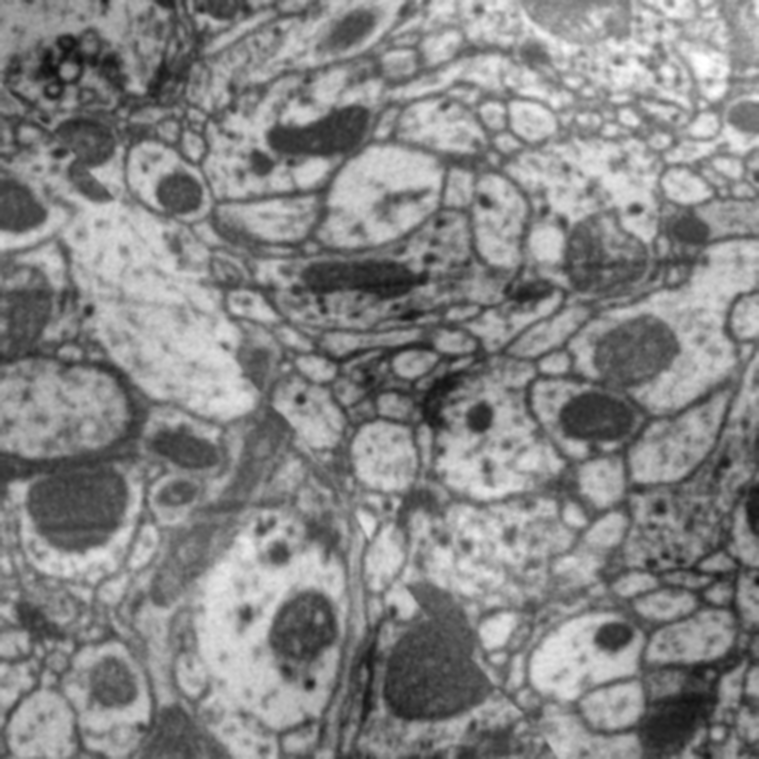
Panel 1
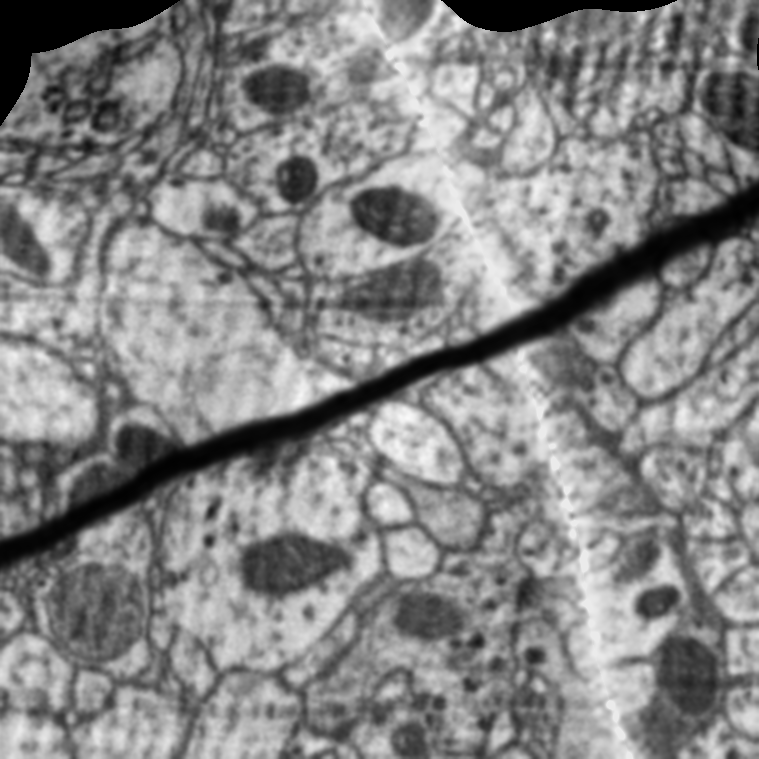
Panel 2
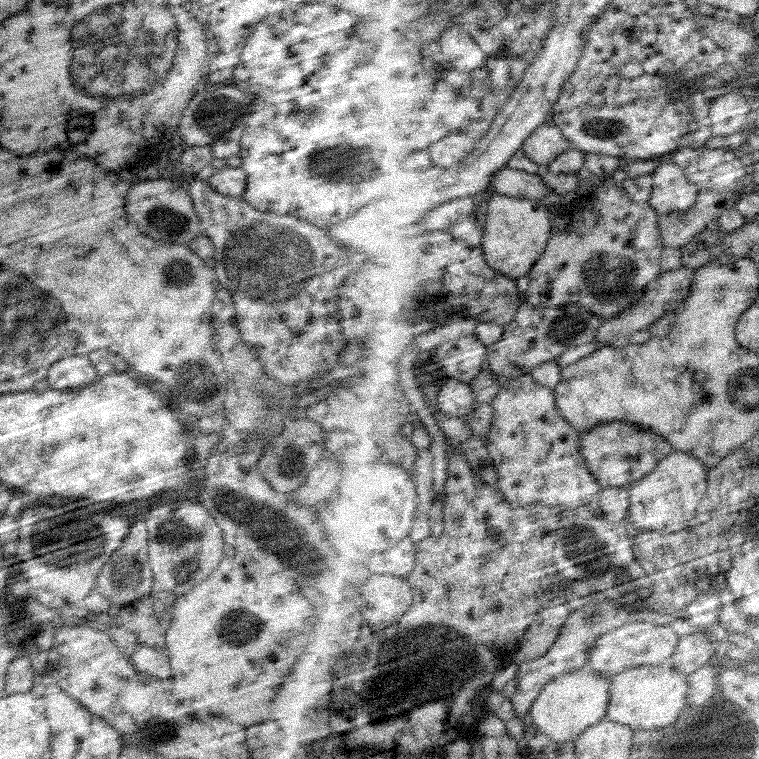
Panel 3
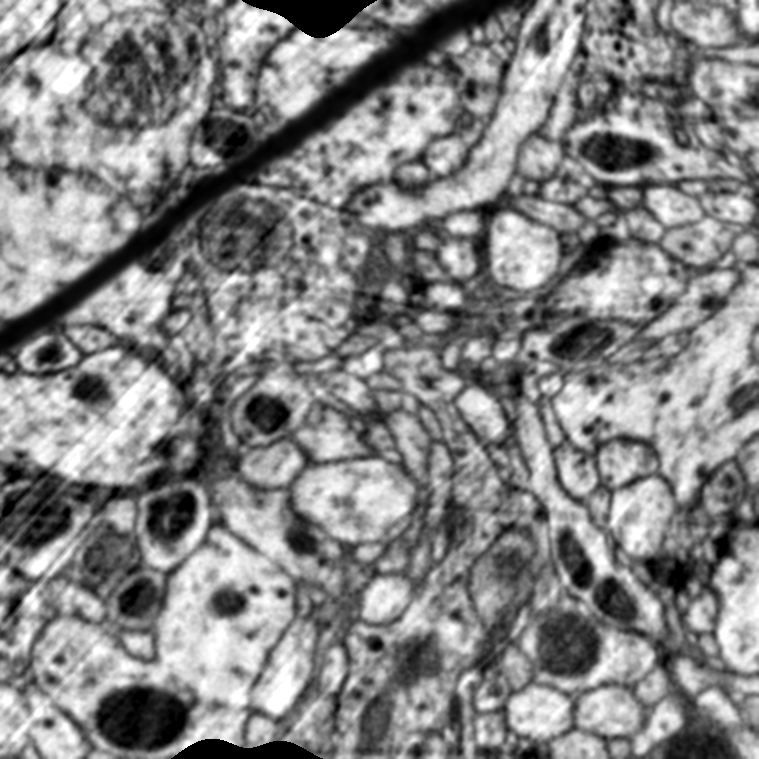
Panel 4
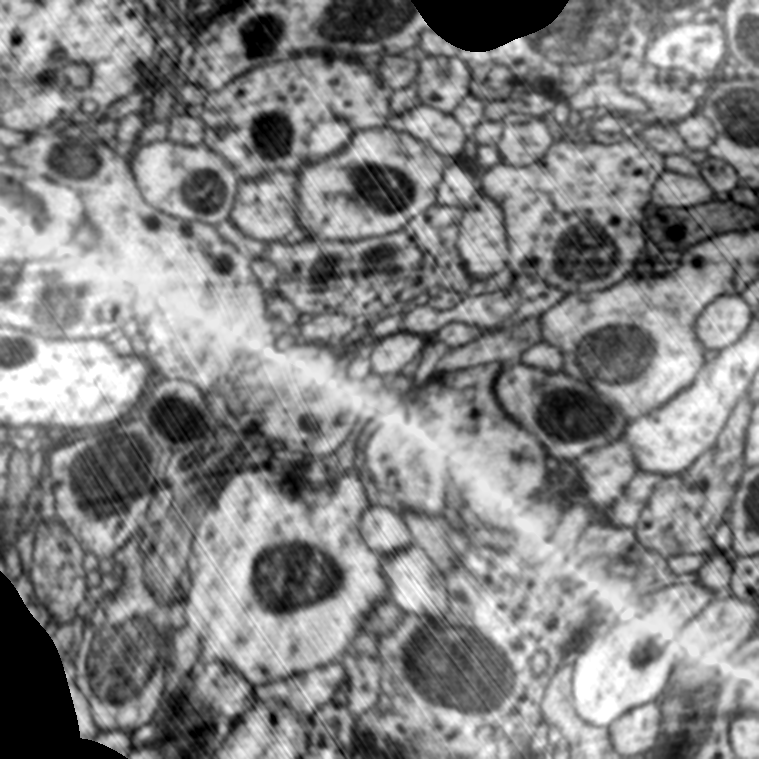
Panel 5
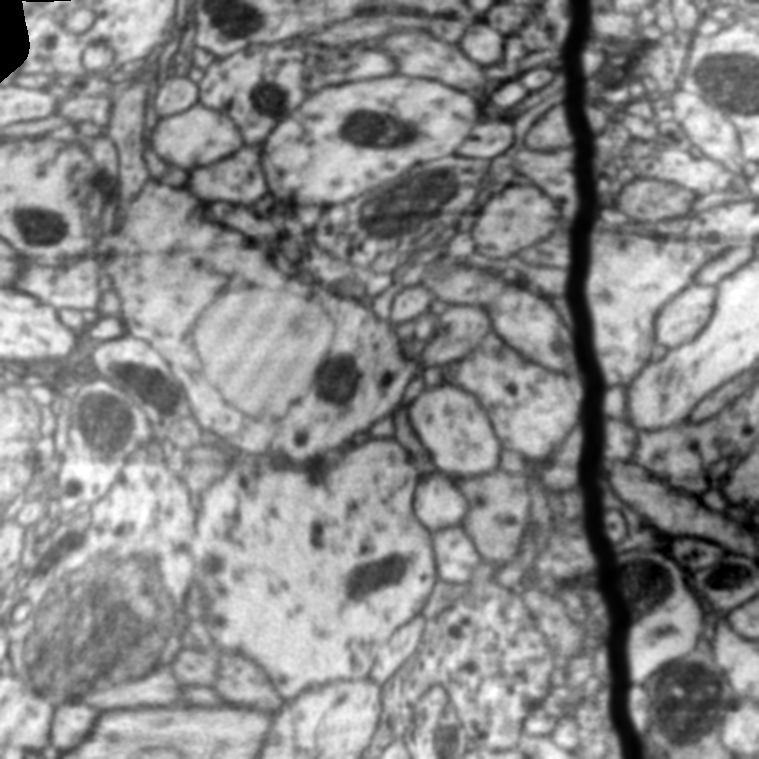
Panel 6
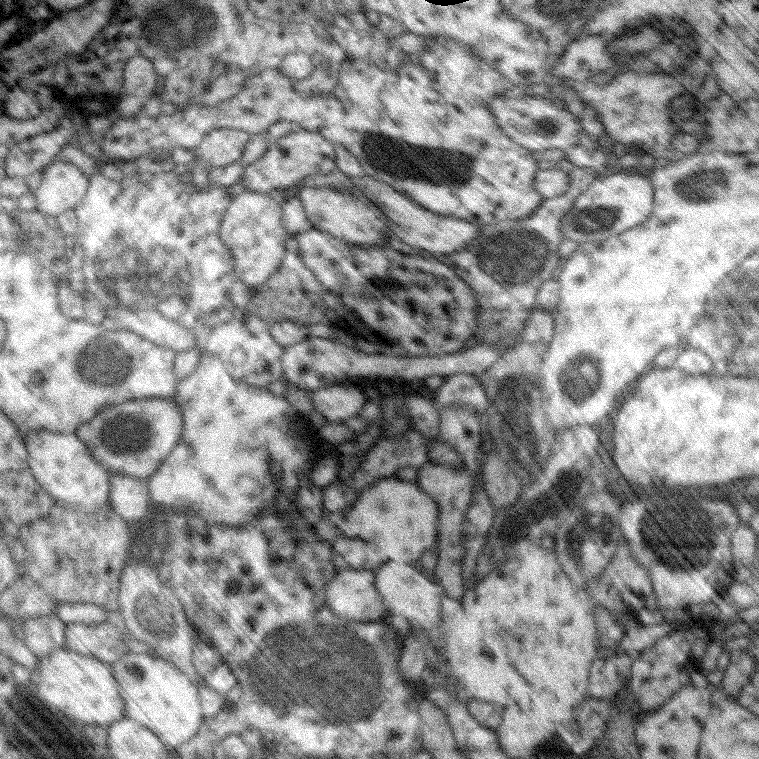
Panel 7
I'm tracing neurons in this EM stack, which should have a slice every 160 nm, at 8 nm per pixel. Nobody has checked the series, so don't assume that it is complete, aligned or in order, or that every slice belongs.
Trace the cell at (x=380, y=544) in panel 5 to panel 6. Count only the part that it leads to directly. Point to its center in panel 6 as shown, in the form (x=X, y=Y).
(x=439, y=502)

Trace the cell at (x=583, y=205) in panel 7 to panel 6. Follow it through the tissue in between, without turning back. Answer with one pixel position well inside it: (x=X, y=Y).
(x=197, y=137)

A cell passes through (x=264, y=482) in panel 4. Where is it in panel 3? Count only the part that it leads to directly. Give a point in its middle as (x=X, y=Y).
(x=320, y=485)

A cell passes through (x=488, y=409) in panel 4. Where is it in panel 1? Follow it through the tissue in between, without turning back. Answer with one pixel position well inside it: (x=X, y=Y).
(x=411, y=363)

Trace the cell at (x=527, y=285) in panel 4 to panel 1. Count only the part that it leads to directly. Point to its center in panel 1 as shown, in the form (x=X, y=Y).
(x=500, y=212)

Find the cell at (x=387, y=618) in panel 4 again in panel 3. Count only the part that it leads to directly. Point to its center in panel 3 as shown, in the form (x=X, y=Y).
(x=387, y=597)

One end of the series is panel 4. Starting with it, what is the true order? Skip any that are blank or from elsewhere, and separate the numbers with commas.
4, 3, 7, 1, 5, 2, 6

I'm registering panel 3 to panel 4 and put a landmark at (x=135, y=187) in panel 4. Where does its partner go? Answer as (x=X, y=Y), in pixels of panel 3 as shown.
(x=121, y=169)

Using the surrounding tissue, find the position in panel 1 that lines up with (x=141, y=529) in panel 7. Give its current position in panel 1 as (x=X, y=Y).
(x=584, y=517)

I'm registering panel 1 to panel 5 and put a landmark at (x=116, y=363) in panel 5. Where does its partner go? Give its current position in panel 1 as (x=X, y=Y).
(x=65, y=364)

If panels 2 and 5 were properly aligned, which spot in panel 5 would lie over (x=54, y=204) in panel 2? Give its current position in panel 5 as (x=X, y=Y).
(x=50, y=175)

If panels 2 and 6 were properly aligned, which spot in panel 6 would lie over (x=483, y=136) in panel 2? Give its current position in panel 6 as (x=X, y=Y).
(x=521, y=106)

